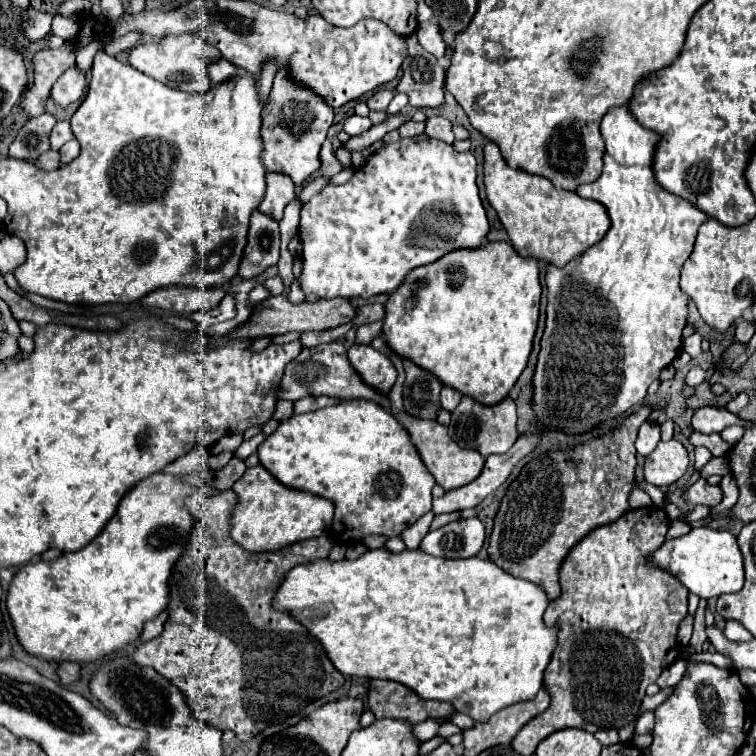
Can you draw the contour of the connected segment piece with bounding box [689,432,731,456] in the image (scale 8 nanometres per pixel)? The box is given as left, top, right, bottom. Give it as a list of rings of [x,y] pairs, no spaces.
[[[693,432],[689,442],[693,446],[705,446],[711,450],[713,456],[725,456],[725,452],[729,452],[729,444],[719,436],[719,434],[701,434],[701,432]]]

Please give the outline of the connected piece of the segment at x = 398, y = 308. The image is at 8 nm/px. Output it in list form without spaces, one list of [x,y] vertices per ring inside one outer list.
[[[487,242],[487,244],[479,246],[479,248],[459,248],[459,250],[453,250],[453,252],[445,254],[445,256],[441,256],[433,264],[419,266],[419,268],[415,268],[415,270],[411,270],[407,274],[403,284],[389,296],[389,300],[385,304],[387,314],[385,314],[383,334],[385,334],[387,344],[391,346],[391,350],[395,350],[399,356],[407,356],[415,364],[423,366],[425,370],[431,370],[443,384],[459,390],[461,394],[471,396],[481,404],[493,406],[493,404],[501,402],[509,394],[509,390],[517,382],[519,374],[527,366],[527,360],[529,360],[529,354],[531,354],[531,348],[533,348],[533,336],[535,336],[535,330],[537,330],[539,300],[541,300],[541,282],[539,282],[539,262],[535,258],[521,258],[509,242]]]

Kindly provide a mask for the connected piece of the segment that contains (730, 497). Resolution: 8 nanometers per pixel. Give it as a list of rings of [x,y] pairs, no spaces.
[[[731,474],[723,476],[721,486],[723,486],[723,488],[721,488],[721,490],[723,490],[723,500],[713,508],[713,512],[715,512],[715,514],[721,514],[721,512],[725,512],[725,510],[733,508],[733,504],[737,502],[737,496],[739,496],[737,484],[735,484],[735,480],[733,480],[733,476],[731,476]]]

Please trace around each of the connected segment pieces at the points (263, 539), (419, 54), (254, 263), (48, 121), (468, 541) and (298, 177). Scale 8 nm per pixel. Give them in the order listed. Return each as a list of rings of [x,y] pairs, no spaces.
[[[263,466],[247,468],[245,474],[233,484],[239,504],[231,516],[231,538],[241,542],[245,550],[267,552],[279,550],[293,542],[327,534],[333,524],[333,502],[305,490],[295,490],[275,480]]]
[[[415,34],[407,38],[409,54],[403,60],[403,76],[397,84],[397,92],[405,92],[409,96],[409,104],[415,108],[439,108],[445,104],[445,90],[443,90],[443,78],[445,70],[437,64],[437,58],[429,52],[425,52],[419,44]]]
[[[259,210],[251,214],[249,242],[239,264],[241,278],[259,276],[267,266],[279,260],[279,222]]]
[[[49,112],[31,118],[17,132],[17,138],[9,148],[9,156],[21,158],[21,160],[37,160],[45,150],[49,150],[49,134],[55,124],[57,124],[57,118]]]
[[[477,518],[451,522],[435,532],[429,532],[421,550],[439,558],[473,558],[485,542],[485,526]]]
[[[289,68],[277,72],[271,94],[263,108],[263,164],[269,172],[289,174],[295,184],[303,184],[313,172],[321,168],[319,152],[327,138],[327,130],[333,126],[335,110],[311,88],[293,80]]]

